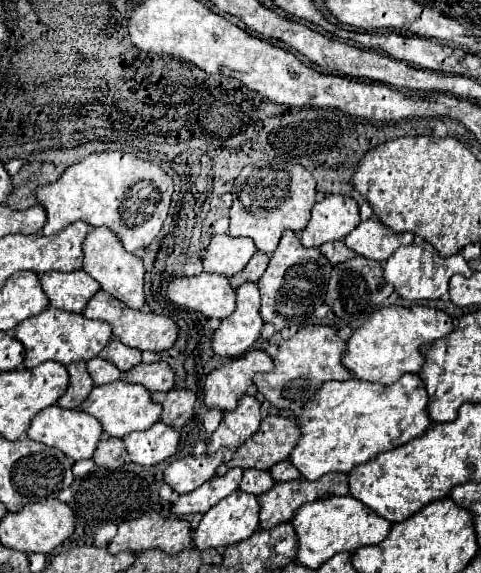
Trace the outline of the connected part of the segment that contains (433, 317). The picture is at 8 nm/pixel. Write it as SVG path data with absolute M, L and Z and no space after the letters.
M383 307L375 311L371 319L365 321L347 341L347 353L343 357L343 363L357 379L391 385L405 373L419 373L421 365L425 363L421 347L447 337L453 329L453 319L445 311L433 307Z

